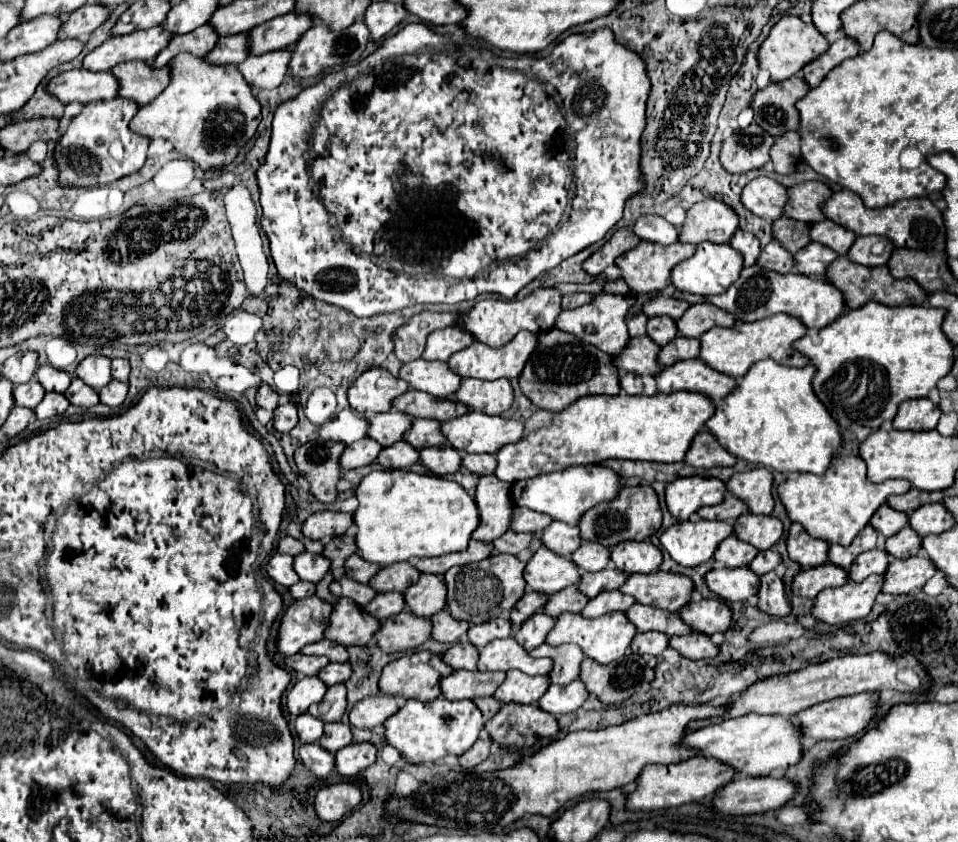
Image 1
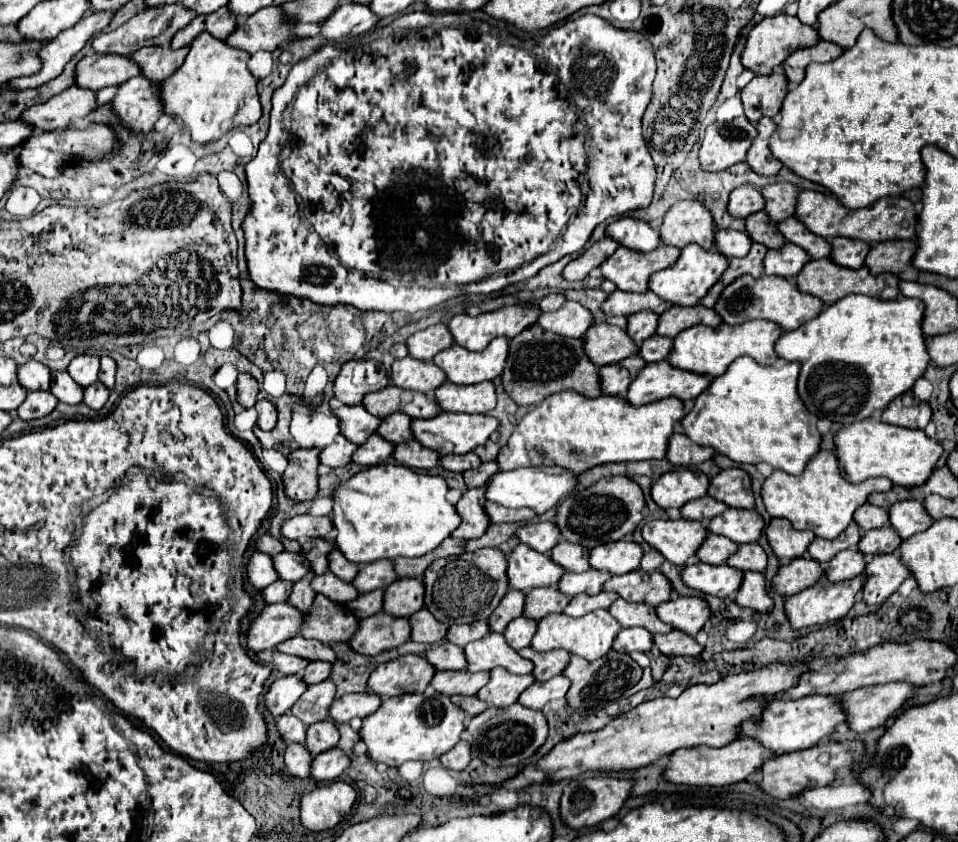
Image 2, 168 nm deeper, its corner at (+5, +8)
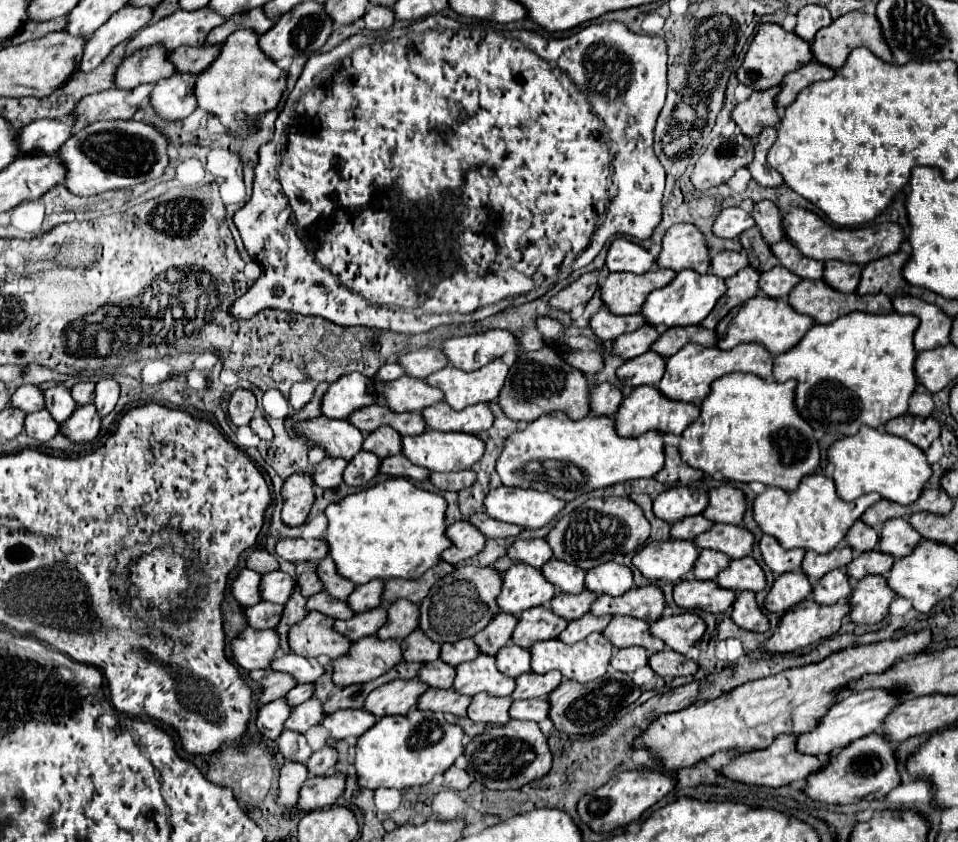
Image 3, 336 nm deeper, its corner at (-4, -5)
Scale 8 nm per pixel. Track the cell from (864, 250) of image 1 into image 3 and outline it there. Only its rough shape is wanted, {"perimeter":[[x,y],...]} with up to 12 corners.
{"perimeter":[[824,263],[824,283],[850,293],[858,287],[862,267]]}

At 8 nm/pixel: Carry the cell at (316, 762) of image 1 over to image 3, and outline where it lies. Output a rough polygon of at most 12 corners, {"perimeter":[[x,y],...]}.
{"perimeter":[[302,763],[280,769],[278,805],[294,807],[298,787],[308,779]]}

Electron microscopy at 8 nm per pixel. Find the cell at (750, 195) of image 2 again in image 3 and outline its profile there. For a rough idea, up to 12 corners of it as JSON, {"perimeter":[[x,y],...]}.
{"perimeter":[[728,207],[716,217],[712,233],[734,239],[754,227],[744,209]]}

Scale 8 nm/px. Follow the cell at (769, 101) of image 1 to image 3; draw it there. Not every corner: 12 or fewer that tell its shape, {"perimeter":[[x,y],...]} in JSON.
{"perimeter":[[778,87],[752,91],[730,117],[746,137],[780,121]]}

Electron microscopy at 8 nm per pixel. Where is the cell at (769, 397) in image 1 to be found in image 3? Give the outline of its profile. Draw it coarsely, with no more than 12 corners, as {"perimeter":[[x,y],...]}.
{"perimeter":[[794,383],[710,385],[680,457],[792,493],[820,463]]}

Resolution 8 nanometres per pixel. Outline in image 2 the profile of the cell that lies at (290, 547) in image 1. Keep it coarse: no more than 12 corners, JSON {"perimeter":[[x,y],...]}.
{"perimeter":[[271,534],[257,540],[257,550],[269,556],[283,552],[281,540]]}

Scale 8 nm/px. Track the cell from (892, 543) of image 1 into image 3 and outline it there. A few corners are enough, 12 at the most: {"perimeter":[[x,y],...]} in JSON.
{"perimeter":[[880,551],[860,553],[846,567],[850,581],[886,577],[894,559]]}

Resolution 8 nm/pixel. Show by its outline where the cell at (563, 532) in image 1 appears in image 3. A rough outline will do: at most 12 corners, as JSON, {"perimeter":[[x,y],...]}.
{"perimeter":[[518,539],[506,557],[538,569],[552,557],[544,539]]}

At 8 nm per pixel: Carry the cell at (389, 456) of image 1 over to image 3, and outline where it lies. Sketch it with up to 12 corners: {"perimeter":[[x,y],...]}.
{"perimeter":[[356,453],[344,469],[344,483],[366,487],[378,475],[380,459]]}

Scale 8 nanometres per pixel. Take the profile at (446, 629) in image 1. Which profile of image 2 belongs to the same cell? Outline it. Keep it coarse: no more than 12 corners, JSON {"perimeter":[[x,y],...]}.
{"perimeter":[[427,608],[409,616],[411,640],[435,644],[449,630]]}

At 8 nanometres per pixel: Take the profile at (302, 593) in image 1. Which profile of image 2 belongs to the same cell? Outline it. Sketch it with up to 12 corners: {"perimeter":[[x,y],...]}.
{"perimeter":[[277,580],[263,590],[269,604],[289,600],[293,582]]}

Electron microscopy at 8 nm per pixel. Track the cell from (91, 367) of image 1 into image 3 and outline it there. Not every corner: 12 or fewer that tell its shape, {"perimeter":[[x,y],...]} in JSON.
{"perimeter":[[76,383],[72,399],[82,407],[94,401],[94,383]]}

